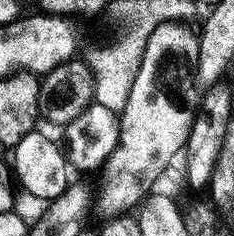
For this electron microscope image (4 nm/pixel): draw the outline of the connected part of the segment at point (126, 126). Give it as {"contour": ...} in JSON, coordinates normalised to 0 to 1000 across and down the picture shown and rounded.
{"contour":[[[701,131],[671,136],[624,182],[603,309],[573,335],[551,428],[504,496],[513,610],[453,686],[466,746],[427,809],[427,869],[462,903],[577,890],[654,814],[650,780],[697,742],[701,712],[748,674],[752,644],[765,653],[791,627],[829,500],[825,466],[803,466],[782,419],[684,331],[684,292],[765,284],[761,246],[701,242],[765,208],[765,165],[735,140],[701,144]]]}

